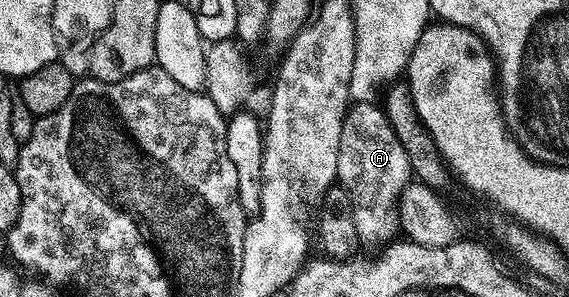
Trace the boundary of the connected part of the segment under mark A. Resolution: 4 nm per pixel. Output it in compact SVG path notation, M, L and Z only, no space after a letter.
M352 103L341 124L337 180L351 198L356 233L364 249L392 243L401 232L401 196L413 180L410 159L384 109L376 103Z

